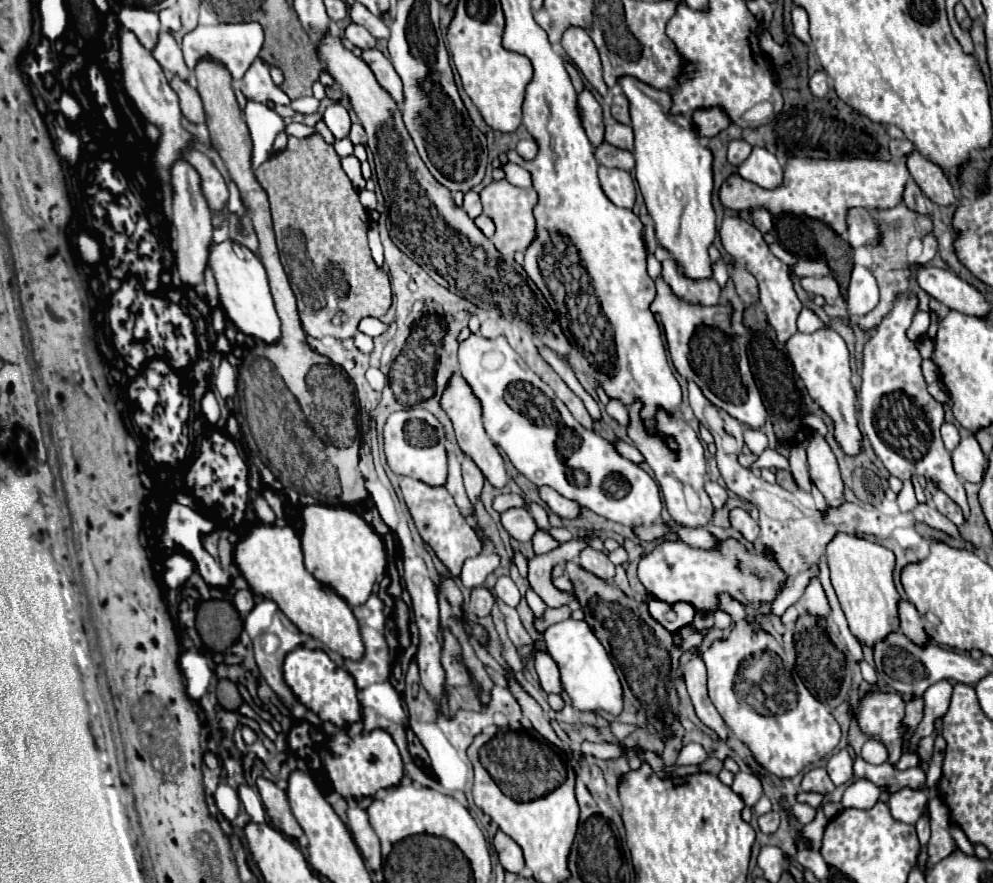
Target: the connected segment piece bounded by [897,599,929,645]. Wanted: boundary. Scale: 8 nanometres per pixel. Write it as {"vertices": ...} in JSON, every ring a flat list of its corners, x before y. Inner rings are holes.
{"vertices":[[899,599,899,629,911,639,915,641,917,645,923,645,927,643,927,633,923,629,923,623,921,623,921,617,917,613,917,609,913,607,911,601,907,599]]}

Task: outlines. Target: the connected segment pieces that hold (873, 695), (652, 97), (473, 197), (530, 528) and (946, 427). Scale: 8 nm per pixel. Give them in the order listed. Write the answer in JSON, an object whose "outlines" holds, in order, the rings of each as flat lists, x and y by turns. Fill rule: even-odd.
{"outlines":[[[869,691,855,705,847,705,847,711,849,711,849,715,853,719,857,719,861,731,867,737,871,737,871,739,885,745,885,749,889,753,887,763,895,765,903,755,903,737,907,735,907,725,903,723,903,717,905,717,905,701,903,701,903,697,899,693]],[[621,77,619,85,631,105,631,127,635,131,635,177,647,211,655,221,657,243,669,251,679,273,695,281,711,279,713,269,707,253,715,239,715,211,711,207,711,151,701,145,689,117,675,117,669,113,671,95,667,91,651,89,633,77]],[[475,191,465,193,463,209,465,209,465,213,467,213,471,219,475,219,475,217,479,217,479,215,481,215,481,201,479,201,479,195,477,195]],[[507,509,505,513,501,513,501,525,517,541,531,541,533,533,537,531,535,519,527,509]],[[943,423,943,427,941,427,941,437,943,437,943,443,945,443,945,449,947,451,953,451,955,449,955,445,959,443,959,431,957,431,957,427,953,425,953,423]]]}

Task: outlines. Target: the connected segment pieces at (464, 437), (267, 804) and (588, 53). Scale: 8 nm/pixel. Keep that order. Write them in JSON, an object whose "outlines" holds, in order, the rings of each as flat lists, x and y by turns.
{"outlines":[[[459,373,451,379,451,385,447,387,447,393,443,393,441,405,443,405,445,413,449,415,453,427,455,427,455,435,457,435,457,443,459,443,461,451,469,459,473,459,473,463,481,469,481,473,485,475,485,479,493,487,503,489,509,481,505,461,499,453,499,449,495,447,495,443,491,441,491,437,487,437,487,431,483,429,483,423,481,423,481,417,479,417,479,401,475,401,475,397,471,397,471,389,467,389,467,383,463,381,463,377,459,377]],[[263,777,257,779,257,789,259,789,263,807,271,819,273,827,291,839,299,839,303,835,303,829,299,827,299,823,295,821,295,817,291,813,285,791,281,791,273,781,263,779]],[[569,27,563,33,561,47,565,53,571,57,571,61,579,67,579,71,587,77,587,81,605,97,609,93,605,81,603,81,603,71,601,71,601,61,595,43,591,41,587,29,583,27]]]}

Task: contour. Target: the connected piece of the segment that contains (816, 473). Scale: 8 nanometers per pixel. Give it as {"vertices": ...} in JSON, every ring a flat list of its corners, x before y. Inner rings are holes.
{"vertices":[[815,435,807,447,807,465,811,481,825,495,829,505,839,505,843,501,843,481,831,447,825,443,823,435]]}

